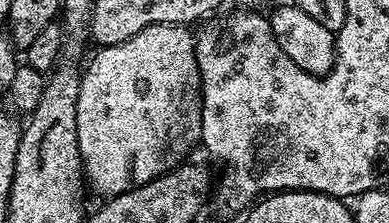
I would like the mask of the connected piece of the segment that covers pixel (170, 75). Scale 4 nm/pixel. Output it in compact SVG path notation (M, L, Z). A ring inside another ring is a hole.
M157 24L148 26L140 30L132 38L128 38L119 44L108 44L97 49L98 53L90 60L90 65L82 72L80 82L80 98L76 102L76 134L78 135L78 149L82 155L82 166L85 175L94 183L94 188L98 192L103 192L103 197L109 198L118 196L122 192L130 192L140 184L147 184L155 176L161 176L166 164L166 147L174 140L177 134L177 124L182 120L182 103L186 100L186 95L190 92L190 83L199 79L198 59L194 57L195 33L185 24Z

